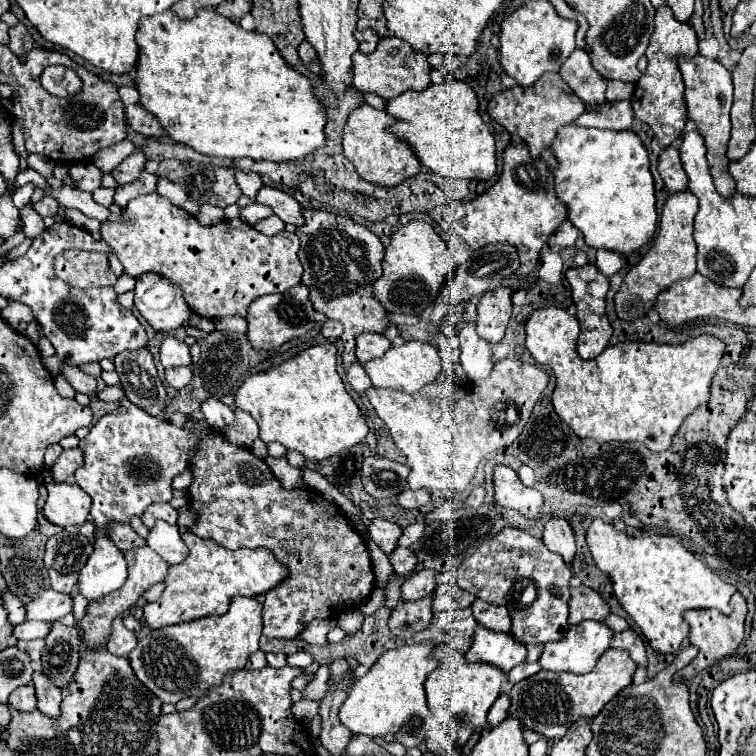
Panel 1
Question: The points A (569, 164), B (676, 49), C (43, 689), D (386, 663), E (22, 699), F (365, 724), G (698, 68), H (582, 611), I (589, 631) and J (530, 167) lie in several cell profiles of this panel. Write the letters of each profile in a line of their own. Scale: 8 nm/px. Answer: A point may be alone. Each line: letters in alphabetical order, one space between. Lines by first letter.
A
B
C
D F
E
G
H
I
J

